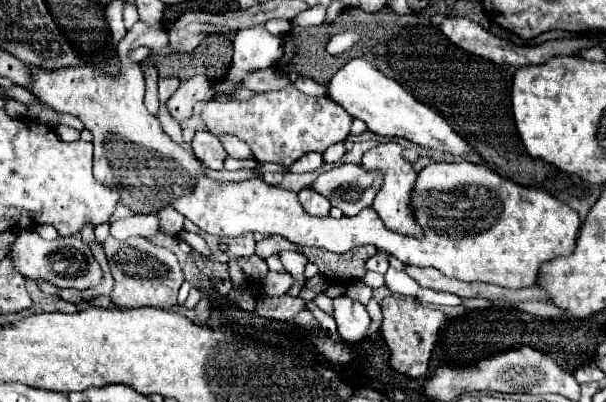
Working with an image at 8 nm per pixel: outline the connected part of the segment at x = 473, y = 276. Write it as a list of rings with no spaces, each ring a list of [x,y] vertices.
[[[136,22],[128,32],[126,36],[120,40],[118,44],[118,52],[120,52],[120,76],[106,76],[106,74],[100,74],[99,70],[96,68],[85,65],[76,68],[76,66],[68,66],[68,68],[56,68],[56,70],[44,70],[40,66],[30,66],[26,64],[26,68],[30,70],[30,76],[32,76],[32,82],[26,86],[26,90],[30,90],[40,102],[52,106],[56,112],[66,112],[66,114],[72,114],[76,118],[80,118],[86,128],[92,132],[94,136],[94,178],[108,184],[108,186],[120,186],[120,202],[124,202],[126,206],[130,206],[136,214],[158,214],[162,208],[166,206],[172,206],[176,208],[180,214],[184,214],[186,218],[190,218],[194,224],[198,224],[204,232],[208,234],[216,234],[216,236],[222,236],[222,238],[236,238],[236,236],[244,236],[244,234],[264,234],[264,236],[270,236],[270,234],[280,234],[284,236],[286,240],[298,244],[298,246],[316,246],[316,248],[324,248],[324,250],[330,250],[330,252],[336,252],[336,254],[342,254],[342,252],[348,252],[352,250],[354,246],[364,246],[364,244],[372,244],[376,246],[378,250],[384,250],[388,254],[394,254],[402,264],[406,266],[418,266],[418,268],[426,268],[426,266],[432,266],[436,270],[440,270],[442,274],[448,274],[450,278],[460,278],[462,282],[486,282],[486,284],[496,284],[496,286],[506,286],[506,288],[528,288],[528,286],[534,286],[536,284],[536,278],[538,278],[538,268],[542,262],[548,262],[552,258],[558,258],[558,256],[568,256],[574,252],[576,248],[576,240],[578,240],[578,230],[580,230],[580,218],[578,218],[578,212],[572,210],[566,202],[554,198],[550,192],[546,190],[538,190],[538,188],[524,188],[512,180],[506,180],[502,178],[500,174],[496,174],[490,166],[486,164],[472,164],[472,162],[436,162],[436,164],[428,164],[422,168],[422,172],[418,174],[416,178],[416,184],[414,184],[414,190],[412,190],[412,214],[418,222],[418,226],[424,230],[424,236],[422,238],[414,238],[414,236],[406,236],[406,234],[398,234],[398,232],[392,232],[384,226],[384,222],[380,220],[380,216],[376,214],[376,210],[372,206],[364,208],[360,214],[348,218],[348,216],[342,216],[342,218],[332,218],[332,216],[310,216],[300,200],[298,200],[298,194],[296,192],[290,192],[290,190],[284,190],[280,186],[266,186],[260,178],[254,178],[254,180],[242,180],[242,182],[214,182],[210,178],[206,178],[202,174],[202,164],[200,160],[194,158],[194,154],[186,152],[182,146],[178,146],[160,126],[160,122],[156,120],[156,116],[152,116],[146,106],[144,106],[144,76],[140,72],[140,66],[130,62],[126,58],[126,52],[128,50],[134,50],[134,48],[140,48],[140,46],[148,46],[148,48],[164,48],[168,42],[168,34],[162,30],[162,28],[152,28],[152,26],[144,26],[144,22]]]

